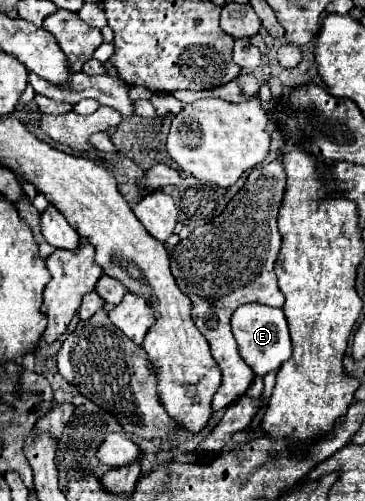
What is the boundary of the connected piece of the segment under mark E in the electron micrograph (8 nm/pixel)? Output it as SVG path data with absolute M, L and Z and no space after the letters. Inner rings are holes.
M244 304L232 316L232 332L238 342L240 358L252 368L256 376L266 376L268 372L278 370L292 354L288 324L280 308L270 308L262 304Z

